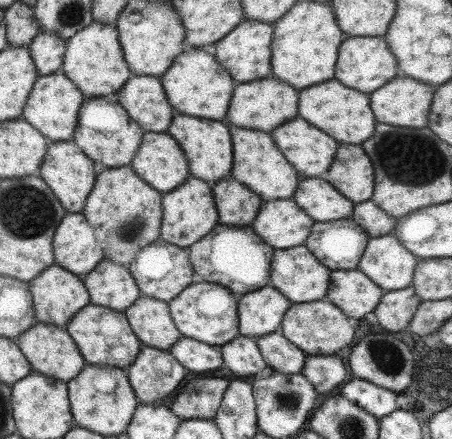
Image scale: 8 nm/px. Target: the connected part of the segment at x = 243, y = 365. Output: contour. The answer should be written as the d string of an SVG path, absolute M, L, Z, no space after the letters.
M235 336L227 344L219 346L219 351L221 351L223 368L229 368L233 374L251 376L267 368L251 337Z

